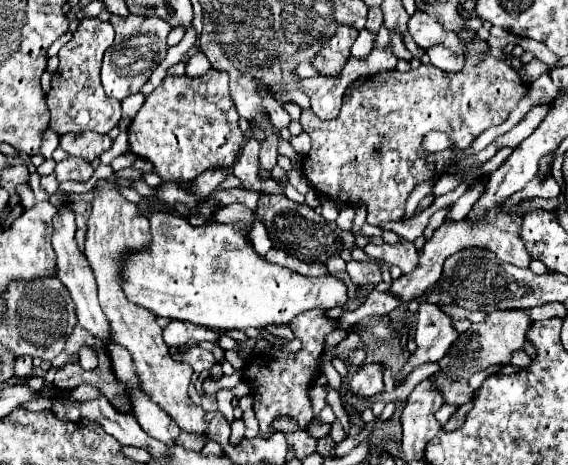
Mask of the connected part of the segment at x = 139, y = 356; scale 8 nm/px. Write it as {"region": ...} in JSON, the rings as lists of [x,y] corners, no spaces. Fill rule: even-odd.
{"region":[[[115,177],[97,181],[93,193],[95,197],[91,201],[91,213],[87,219],[85,255],[95,273],[99,287],[99,303],[113,329],[113,339],[117,341],[117,345],[125,347],[133,357],[133,365],[137,369],[137,375],[141,377],[141,391],[153,403],[157,403],[179,425],[181,431],[193,435],[207,435],[207,423],[203,419],[207,411],[201,405],[195,405],[189,397],[189,383],[193,375],[191,365],[181,365],[171,357],[169,347],[163,341],[163,329],[157,325],[155,315],[127,301],[121,289],[121,259],[125,251],[143,249],[149,245],[149,221],[143,213],[139,213],[135,203],[129,203],[119,193]]]}

